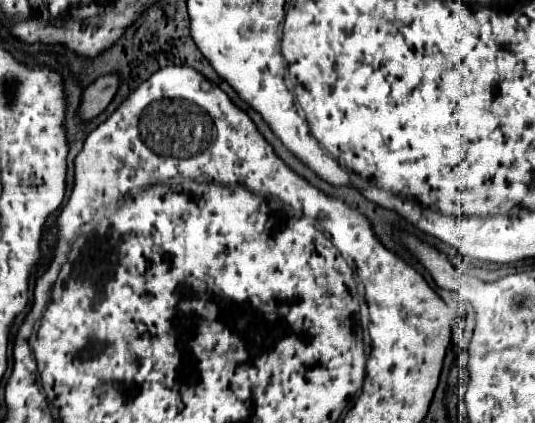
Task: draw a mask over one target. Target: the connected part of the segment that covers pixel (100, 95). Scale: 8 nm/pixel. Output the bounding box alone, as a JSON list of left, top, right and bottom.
[80,72,118,118]

